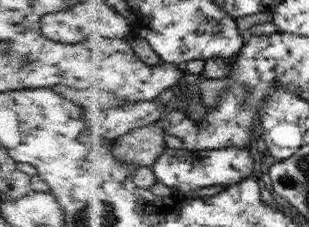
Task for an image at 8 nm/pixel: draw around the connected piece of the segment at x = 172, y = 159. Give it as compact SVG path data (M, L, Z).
M168 147L160 156L160 160L152 167L159 182L176 190L178 199L186 199L187 194L200 188L216 186L217 184L230 187L250 180L254 174L254 156L248 150L240 147L230 147L222 150L178 150Z

